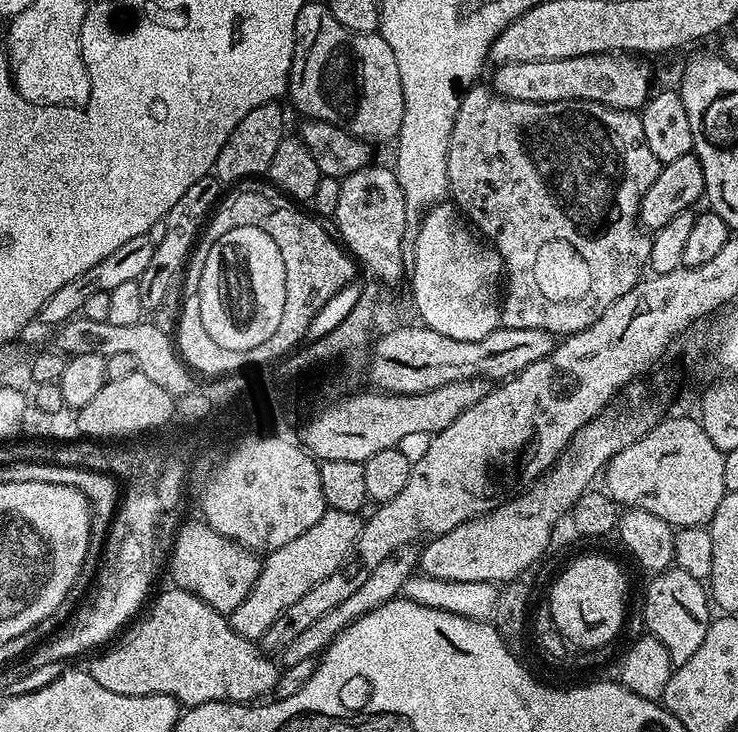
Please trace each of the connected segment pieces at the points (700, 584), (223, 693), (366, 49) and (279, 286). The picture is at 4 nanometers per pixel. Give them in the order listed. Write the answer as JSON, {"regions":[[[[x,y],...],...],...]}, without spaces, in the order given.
{"regions":[[[[675,566],[655,573],[649,580],[652,581],[644,592],[644,624],[648,627],[645,628],[647,635],[658,638],[658,642],[670,650],[673,665],[686,662],[686,658],[691,658],[694,650],[702,646],[702,638],[706,638],[706,630],[714,619],[709,589],[705,581],[694,578],[694,574],[686,574],[686,570]]],[[[168,586],[168,589],[154,600],[151,601],[152,609],[150,604],[147,611],[139,617],[140,624],[133,623],[125,627],[119,639],[109,643],[103,651],[96,654],[101,656],[93,655],[93,660],[86,664],[90,678],[94,678],[98,686],[114,690],[114,694],[127,696],[166,694],[174,697],[181,706],[219,700],[230,700],[234,704],[256,702],[267,697],[264,695],[267,692],[269,695],[275,689],[281,674],[277,661],[269,653],[260,651],[253,641],[239,636],[232,629],[229,617],[225,613],[214,610],[209,604],[202,602],[202,598],[186,591],[185,588],[175,586]]],[[[312,2],[304,3],[296,19],[294,34],[296,35],[296,41],[294,42],[294,54],[292,55],[292,71],[288,73],[288,90],[286,96],[287,99],[292,99],[293,106],[304,115],[304,118],[334,124],[336,127],[344,129],[348,135],[355,136],[357,140],[363,140],[365,142],[373,142],[372,140],[395,141],[400,134],[402,114],[404,113],[402,74],[398,74],[398,61],[394,59],[394,50],[390,50],[390,46],[386,46],[383,38],[376,32],[346,30],[346,26],[342,26],[342,22],[338,22],[338,18],[334,18],[334,14],[330,14],[327,3],[324,2],[320,2],[320,4],[312,4]]],[[[238,226],[210,246],[206,266],[202,266],[200,309],[202,326],[206,326],[206,334],[218,346],[226,350],[254,350],[254,346],[262,346],[278,330],[285,307],[286,266],[282,266],[282,254],[266,230]]]]}

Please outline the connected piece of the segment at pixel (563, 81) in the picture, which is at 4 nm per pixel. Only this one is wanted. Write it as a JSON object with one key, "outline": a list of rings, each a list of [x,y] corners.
{"outline":[[[605,54],[579,56],[554,62],[514,62],[501,64],[490,81],[496,95],[526,102],[562,102],[563,100],[589,100],[605,104],[623,112],[643,109],[653,95],[652,68],[647,59],[632,54]]]}

